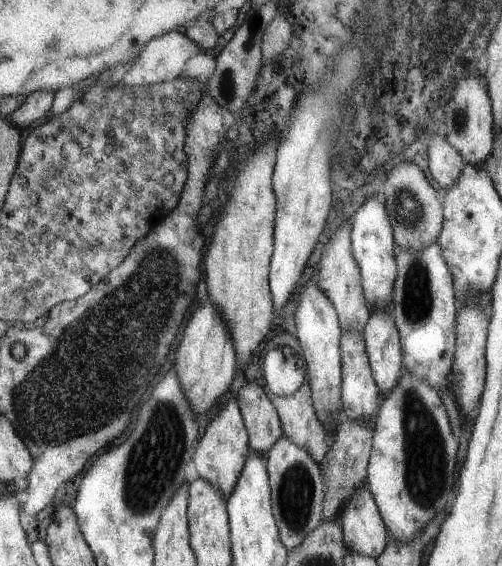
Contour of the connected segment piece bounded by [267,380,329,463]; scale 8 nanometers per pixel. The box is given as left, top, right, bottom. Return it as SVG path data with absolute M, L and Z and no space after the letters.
M306 380L296 394L278 396L271 391L267 393L282 422L284 436L321 463L329 449L328 434L318 422L309 381Z

